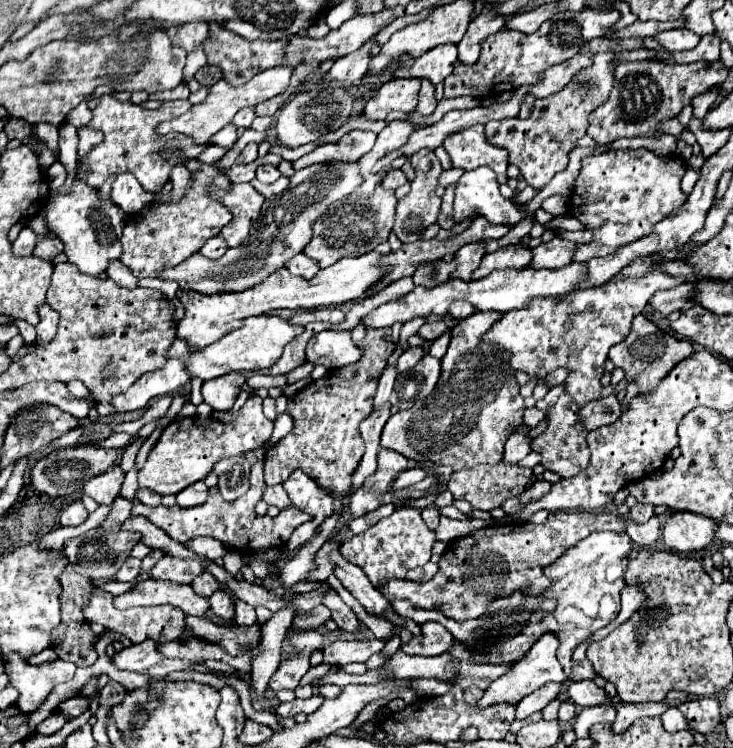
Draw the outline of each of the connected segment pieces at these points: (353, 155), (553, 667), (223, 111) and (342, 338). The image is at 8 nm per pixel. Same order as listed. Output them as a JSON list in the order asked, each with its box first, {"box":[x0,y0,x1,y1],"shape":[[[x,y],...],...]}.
[{"box":[292,130,377,171],"shape":[[[353,130],[353,132],[345,134],[341,140],[337,140],[335,144],[319,146],[309,154],[294,161],[292,163],[293,168],[297,171],[314,163],[330,163],[333,161],[353,164],[365,152],[369,152],[373,148],[375,138],[377,138],[377,134],[373,134],[373,132]]]},{"box":[481,632,567,704],"shape":[[[547,632],[545,636],[541,636],[541,640],[537,640],[533,644],[533,648],[519,660],[513,664],[513,668],[501,676],[499,680],[495,680],[483,694],[481,704],[495,704],[495,702],[505,702],[505,700],[513,700],[513,704],[517,704],[523,696],[527,696],[529,692],[541,688],[545,682],[567,682],[567,674],[563,670],[563,666],[559,664],[555,652],[559,648],[559,638],[553,632]]]},{"box":[157,66,293,142],"shape":[[[277,66],[277,68],[269,68],[269,70],[265,70],[265,72],[255,74],[255,76],[253,76],[247,84],[243,84],[243,86],[231,86],[229,82],[219,80],[217,84],[211,86],[209,98],[207,98],[205,102],[191,106],[185,114],[181,114],[181,116],[177,116],[177,118],[173,118],[173,120],[161,122],[161,124],[157,126],[157,132],[167,134],[167,132],[175,130],[175,132],[183,132],[183,134],[193,136],[197,142],[209,142],[209,138],[211,138],[217,130],[221,130],[225,124],[229,124],[229,122],[233,120],[233,116],[235,116],[241,108],[245,108],[245,106],[255,106],[255,104],[259,104],[259,102],[265,102],[265,100],[269,100],[269,98],[273,98],[273,96],[277,96],[277,94],[281,94],[281,92],[285,92],[287,86],[289,86],[291,74],[293,74],[293,68],[291,68],[291,66]]]},{"box":[307,330,363,370],"shape":[[[323,330],[307,344],[307,360],[323,364],[327,370],[355,364],[363,356],[361,348],[353,344],[349,330]]]}]

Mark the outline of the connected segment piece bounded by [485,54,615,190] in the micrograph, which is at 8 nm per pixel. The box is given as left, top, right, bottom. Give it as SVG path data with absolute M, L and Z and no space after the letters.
M597 54L593 68L583 68L577 76L557 94L535 100L533 112L527 120L505 118L485 124L485 136L493 146L501 146L509 152L509 162L515 164L525 182L535 190L541 190L551 178L567 168L569 152L575 148L577 138L585 136L587 116L595 106L601 106L613 88L615 68L611 66L611 54Z

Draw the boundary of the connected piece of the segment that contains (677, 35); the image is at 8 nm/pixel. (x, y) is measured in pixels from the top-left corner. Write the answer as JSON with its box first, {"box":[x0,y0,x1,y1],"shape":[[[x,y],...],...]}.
{"box":[655,28,701,52],"shape":[[[683,28],[683,30],[665,30],[661,34],[655,36],[655,40],[659,40],[667,50],[677,52],[677,50],[691,50],[699,44],[701,36]]]}

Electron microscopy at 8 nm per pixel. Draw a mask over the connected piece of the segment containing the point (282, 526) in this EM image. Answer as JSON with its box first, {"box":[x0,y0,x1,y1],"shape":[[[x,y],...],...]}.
{"box":[131,460,313,552],"shape":[[[257,460],[251,468],[251,488],[245,496],[237,498],[235,502],[225,502],[221,498],[219,488],[211,488],[209,490],[209,500],[197,508],[165,508],[165,506],[157,506],[157,508],[145,508],[145,504],[135,504],[131,516],[145,516],[149,522],[153,522],[157,528],[165,530],[173,540],[185,542],[185,540],[193,540],[197,536],[217,536],[227,548],[239,550],[239,552],[255,552],[261,548],[283,548],[291,536],[291,532],[303,524],[309,522],[313,516],[301,512],[297,506],[287,506],[285,510],[281,510],[281,514],[277,516],[259,516],[255,512],[255,504],[261,500],[261,492],[263,492],[263,462]]]}

